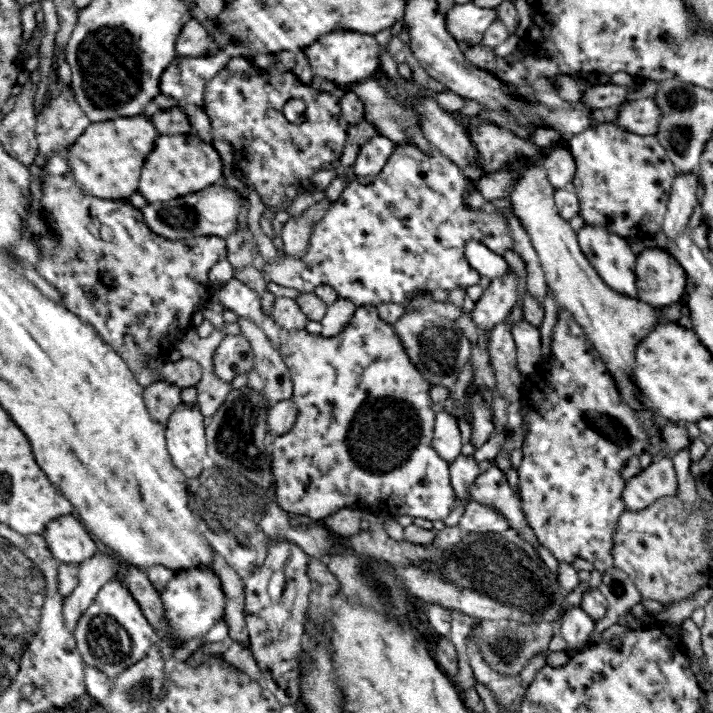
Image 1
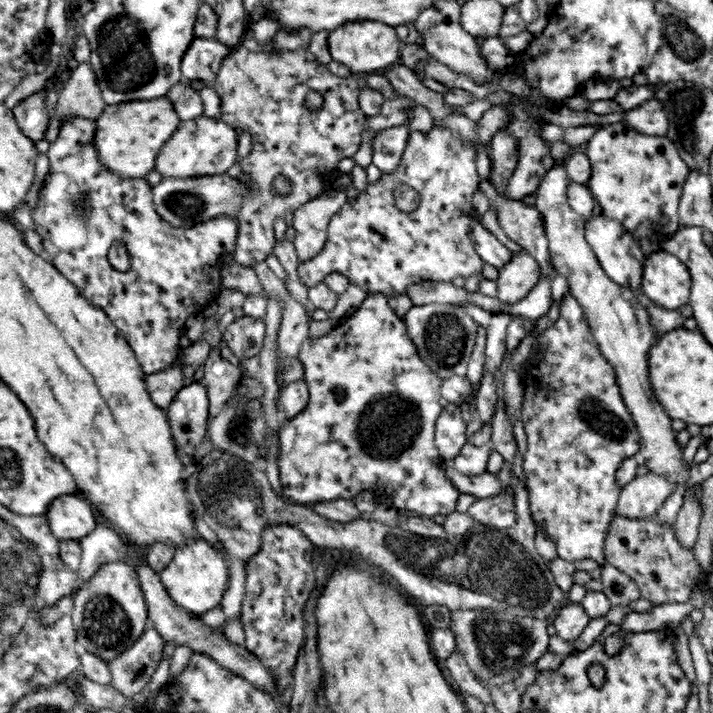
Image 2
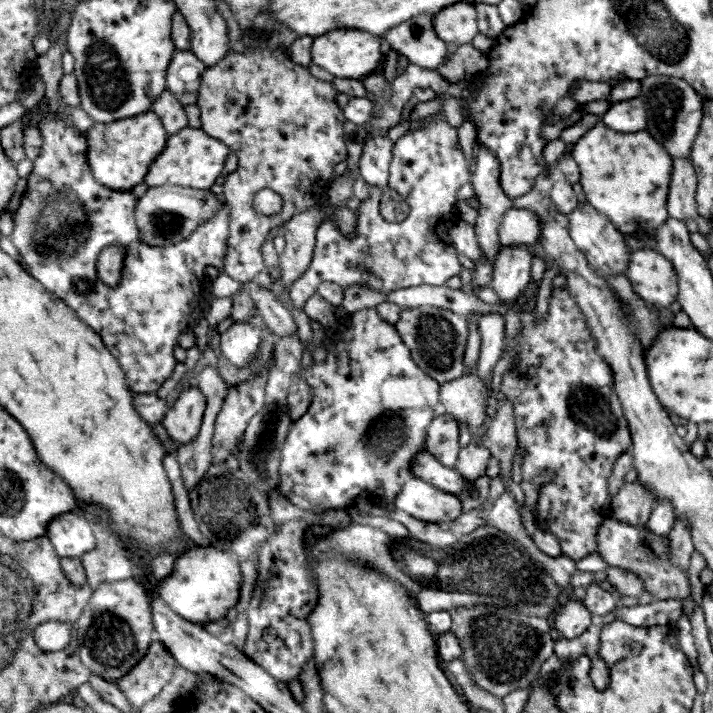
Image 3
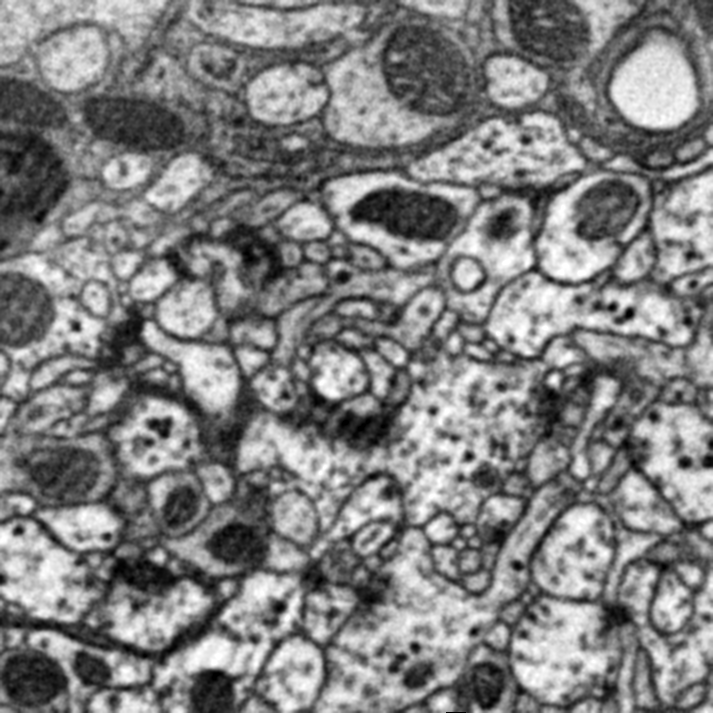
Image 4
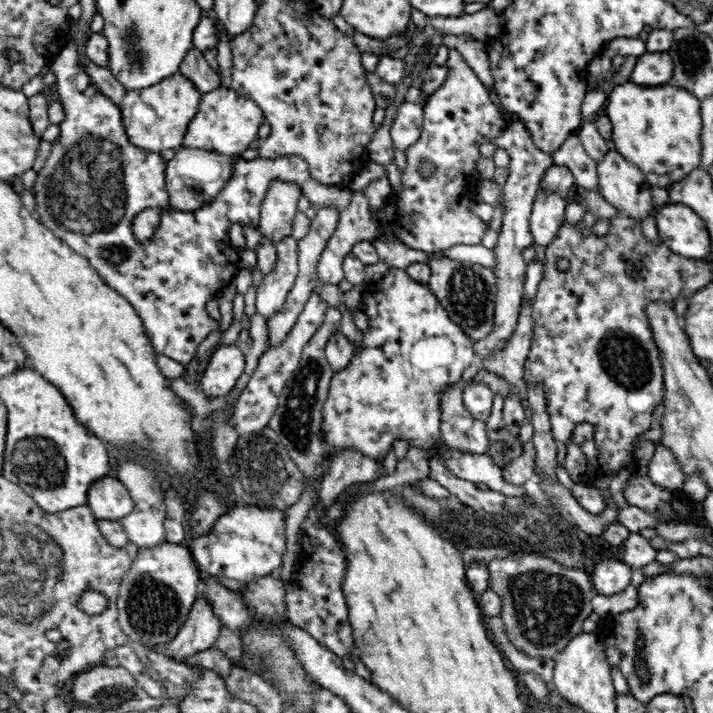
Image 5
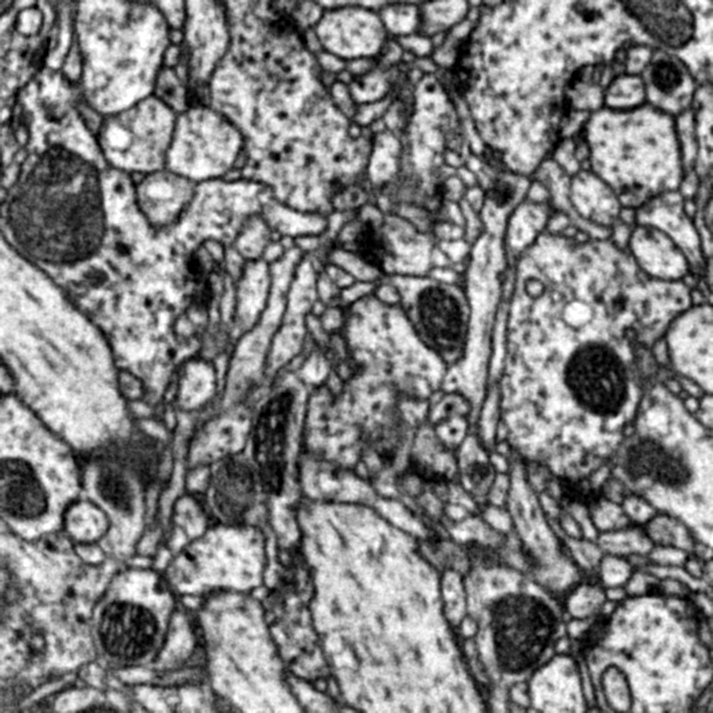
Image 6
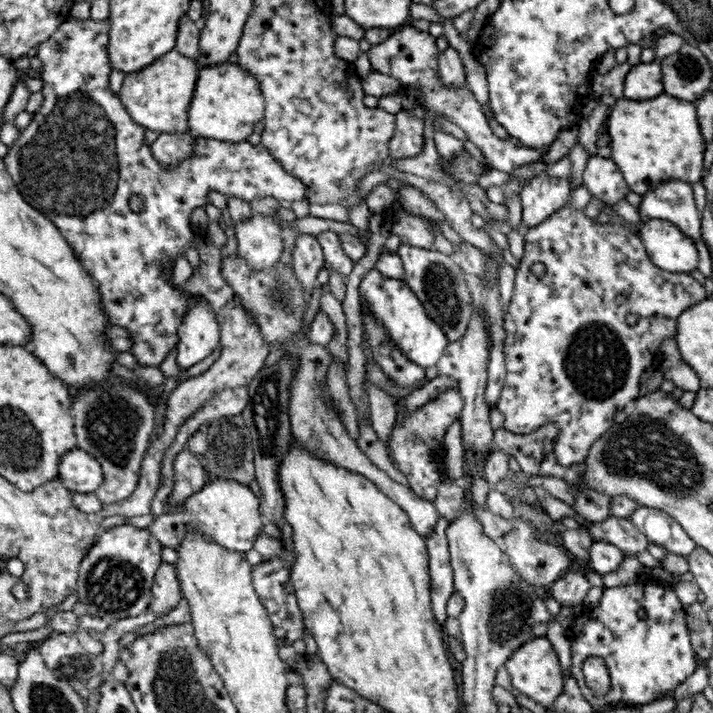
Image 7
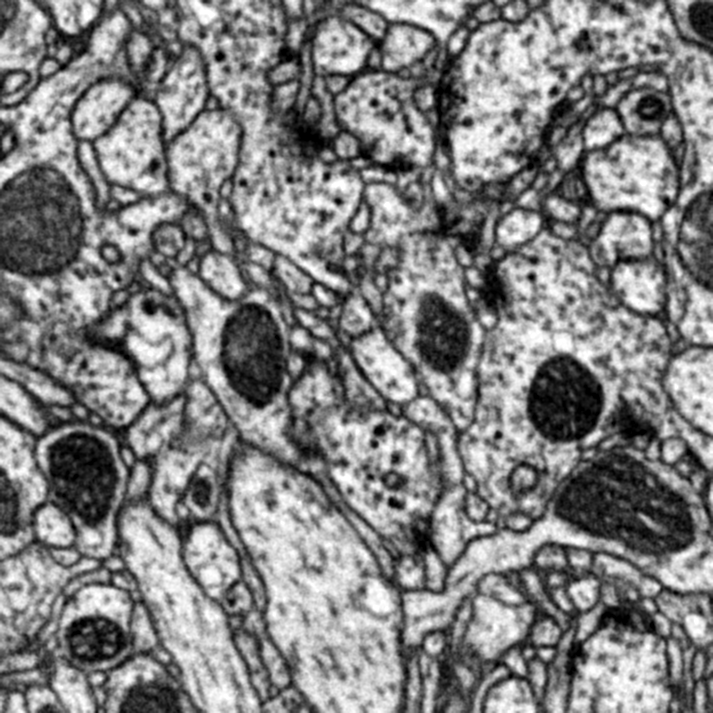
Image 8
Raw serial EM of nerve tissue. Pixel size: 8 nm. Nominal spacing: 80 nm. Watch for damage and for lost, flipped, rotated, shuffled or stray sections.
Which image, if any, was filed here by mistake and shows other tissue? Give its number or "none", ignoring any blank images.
4

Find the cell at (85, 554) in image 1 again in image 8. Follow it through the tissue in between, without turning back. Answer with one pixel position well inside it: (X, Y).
(53, 526)

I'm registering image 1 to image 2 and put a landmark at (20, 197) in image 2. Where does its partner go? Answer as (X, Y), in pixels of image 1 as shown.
(8, 219)

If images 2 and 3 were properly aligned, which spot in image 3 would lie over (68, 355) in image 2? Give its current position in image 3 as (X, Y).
(61, 375)

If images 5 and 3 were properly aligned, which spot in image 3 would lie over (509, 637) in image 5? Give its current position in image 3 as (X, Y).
(468, 679)

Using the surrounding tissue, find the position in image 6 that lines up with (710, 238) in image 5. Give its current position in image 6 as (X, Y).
(684, 261)

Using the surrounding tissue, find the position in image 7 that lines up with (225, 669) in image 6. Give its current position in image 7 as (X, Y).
(206, 630)

